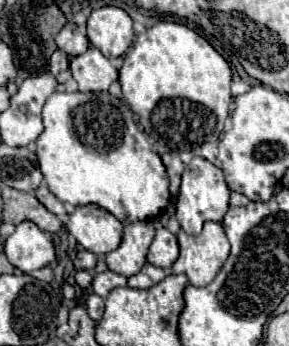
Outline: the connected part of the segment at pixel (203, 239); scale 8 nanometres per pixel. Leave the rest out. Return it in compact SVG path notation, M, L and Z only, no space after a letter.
M204 222L204 228L198 236L188 236L184 230L180 230L176 236L180 256L170 272L186 274L192 286L210 284L230 254L230 242L222 224Z

